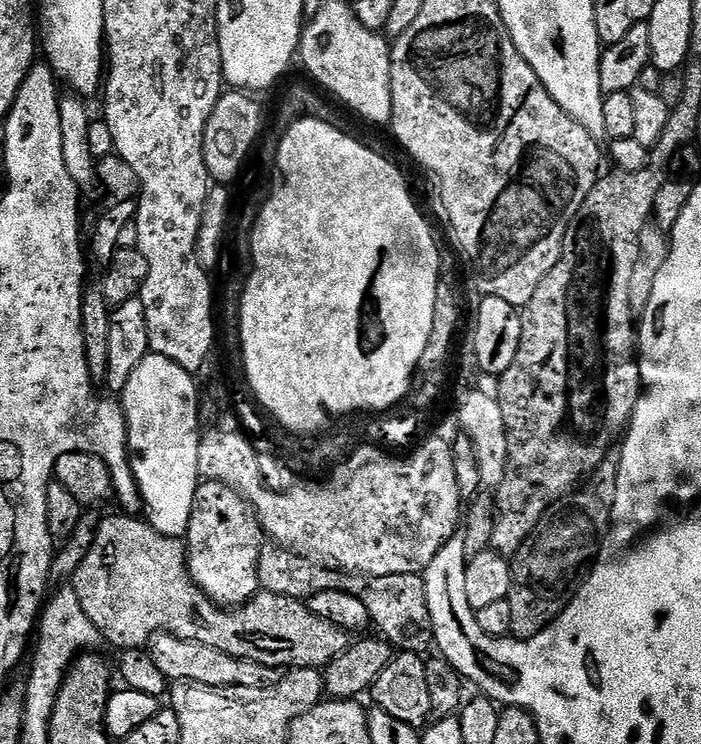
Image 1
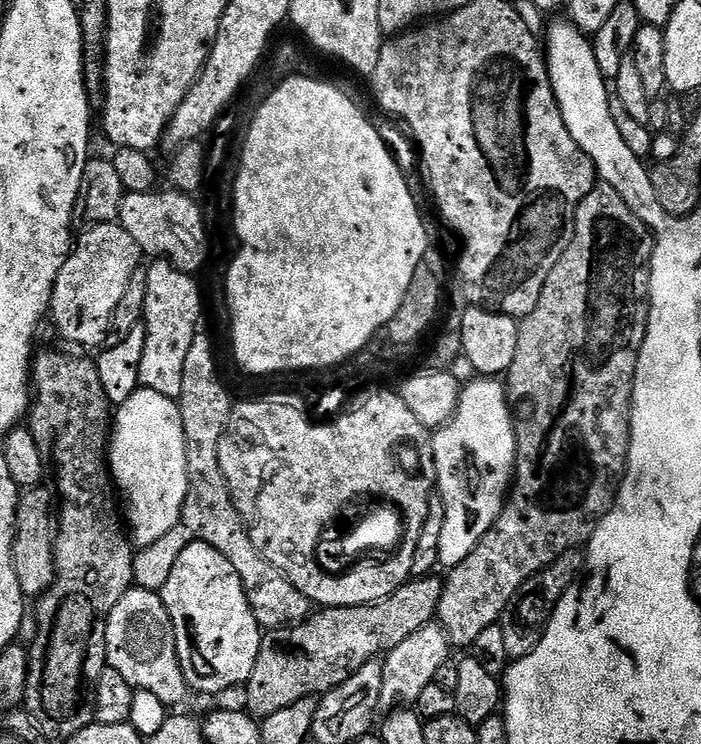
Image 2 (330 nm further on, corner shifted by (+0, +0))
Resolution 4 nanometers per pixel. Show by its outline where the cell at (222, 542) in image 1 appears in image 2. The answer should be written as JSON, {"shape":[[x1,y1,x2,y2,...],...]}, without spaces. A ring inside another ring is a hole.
{"shape":[[195,540,182,550,182,554,178,554,178,562,174,562,174,570,170,570,170,578,166,578,159,593,174,626,176,649,184,671,185,685,196,692,224,692,239,684,240,687,247,685,254,670,254,662,258,662,262,629,252,613,242,578,234,566,230,566,226,554,214,550,214,546]]}

